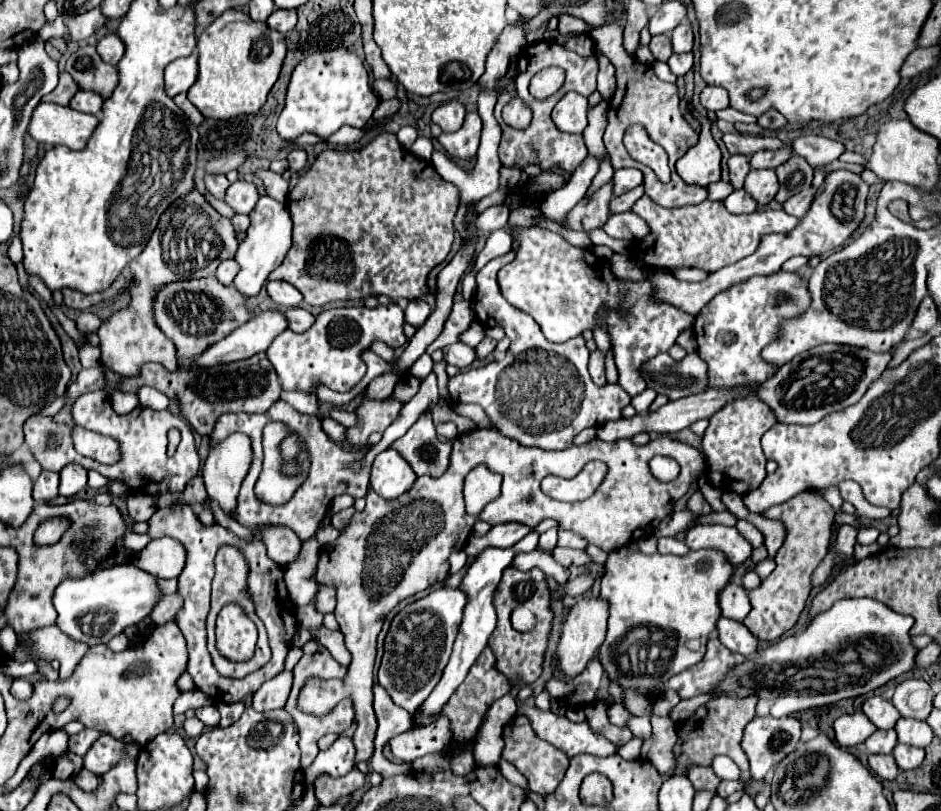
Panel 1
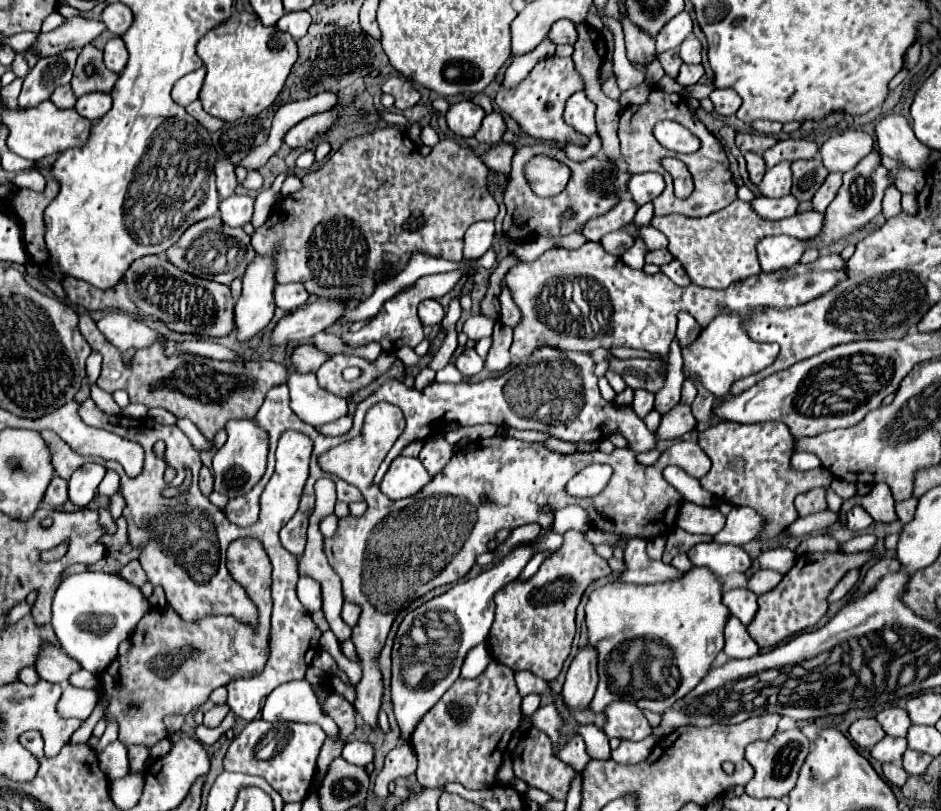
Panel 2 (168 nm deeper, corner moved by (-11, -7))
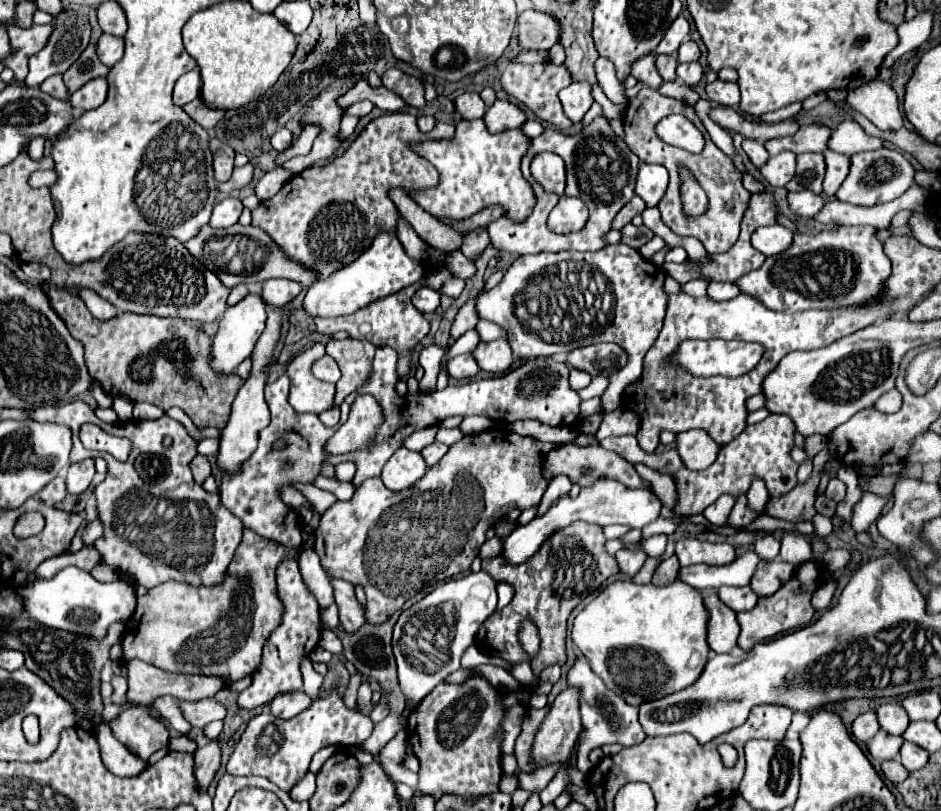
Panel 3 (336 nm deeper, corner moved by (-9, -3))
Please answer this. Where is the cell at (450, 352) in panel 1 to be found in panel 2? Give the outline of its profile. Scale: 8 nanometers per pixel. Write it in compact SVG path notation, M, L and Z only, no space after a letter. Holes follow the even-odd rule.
M466 349L458 359L456 359L456 367L464 377L472 377L476 373L482 371L484 367L484 359L474 351L474 349Z

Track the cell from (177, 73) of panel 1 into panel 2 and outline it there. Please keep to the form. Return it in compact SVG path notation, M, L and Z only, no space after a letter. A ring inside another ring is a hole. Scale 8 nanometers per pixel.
M200 67L200 69L184 75L182 79L178 79L176 85L174 85L174 89L172 89L172 99L178 105L182 105L182 107L186 107L192 101L196 101L198 93L202 89L202 83L204 83L204 75L206 75L206 69Z

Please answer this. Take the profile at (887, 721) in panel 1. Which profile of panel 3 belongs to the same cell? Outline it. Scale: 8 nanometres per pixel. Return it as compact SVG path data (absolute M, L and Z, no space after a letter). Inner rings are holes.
M895 699L880 705L876 709L876 715L878 715L880 727L890 735L902 735L906 731L906 727L910 725L910 719L908 719L904 707Z

